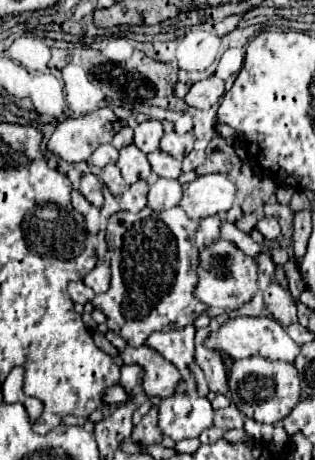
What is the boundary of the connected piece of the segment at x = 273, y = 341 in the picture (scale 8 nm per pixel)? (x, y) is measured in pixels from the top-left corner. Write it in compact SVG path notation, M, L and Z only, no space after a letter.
M233 318L227 324L223 324L217 332L213 332L207 338L207 346L229 354L231 358L239 360L239 358L249 358L249 356L261 356L267 360L283 360L283 362L293 362L299 354L299 346L289 338L289 334L285 332L285 328L271 318Z

